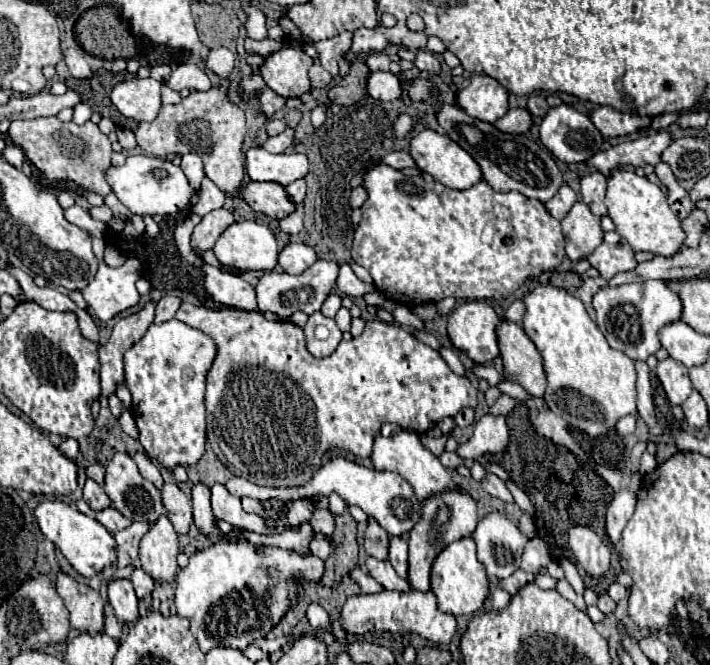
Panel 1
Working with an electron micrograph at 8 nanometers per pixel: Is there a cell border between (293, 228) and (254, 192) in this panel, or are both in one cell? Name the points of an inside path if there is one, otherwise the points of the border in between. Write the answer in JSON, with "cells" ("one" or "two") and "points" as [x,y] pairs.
{"cells":"two","points":[[276,222],[295,213],[297,204]]}

